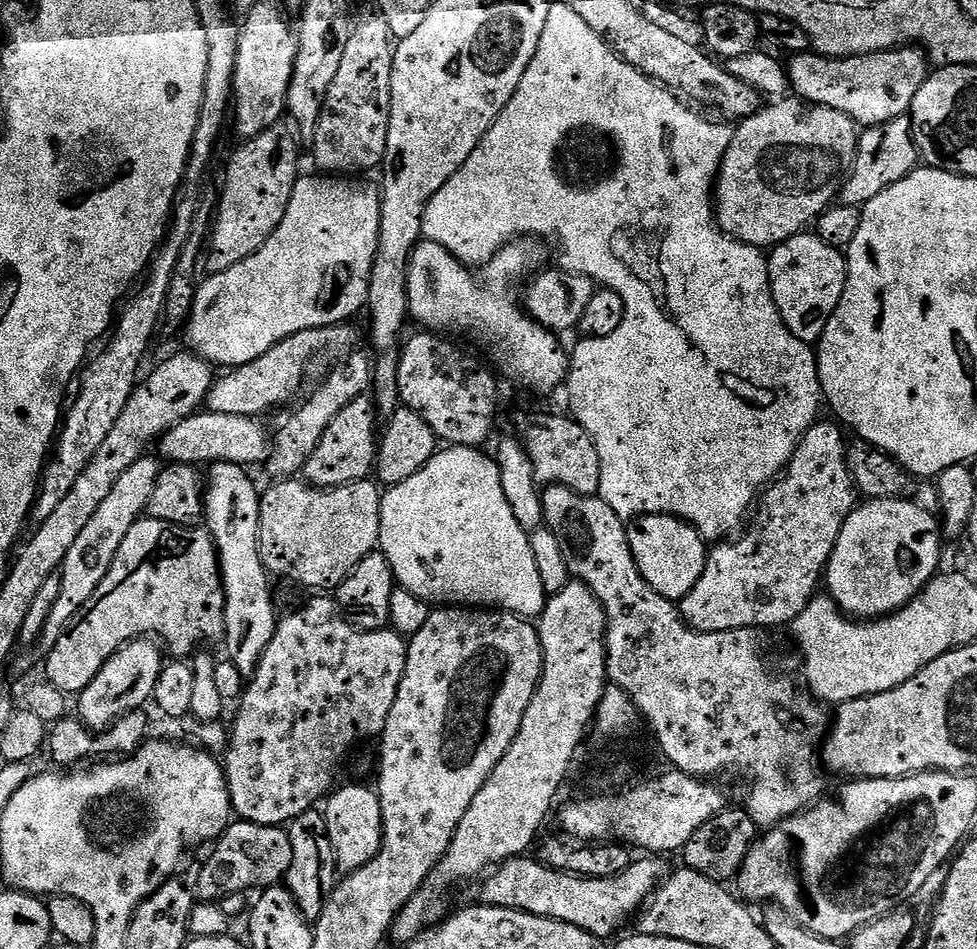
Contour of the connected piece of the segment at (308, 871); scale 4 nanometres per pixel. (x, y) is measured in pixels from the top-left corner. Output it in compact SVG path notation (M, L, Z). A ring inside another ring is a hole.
M313 810L298 814L286 828L290 838L290 850L294 850L294 858L290 862L290 870L286 877L286 887L294 894L294 902L298 902L298 910L310 922L314 922L322 914L324 903L338 883L338 865L334 846L330 846L330 834L326 830L326 818L323 811Z

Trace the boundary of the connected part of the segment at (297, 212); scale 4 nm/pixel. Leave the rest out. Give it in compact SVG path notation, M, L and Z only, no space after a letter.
M315 174L316 176L301 175L294 186L294 194L290 198L290 206L286 206L286 218L282 218L282 222L278 226L278 230L274 230L274 234L270 234L270 238L261 246L254 254L250 254L250 258L246 258L242 262L238 262L238 266L230 266L230 270L225 272L211 273L197 287L196 301L192 307L192 313L189 314L186 321L186 333L188 332L187 347L203 360L208 361L213 366L225 364L225 369L231 370L237 368L240 364L246 362L254 362L254 358L258 358L262 354L269 352L278 342L282 342L286 338L290 338L294 334L298 334L302 330L310 330L311 328L331 328L333 324L342 324L351 321L351 316L356 316L368 303L368 287L370 286L370 274L374 266L374 258L378 250L378 242L380 241L380 198L381 189L376 188L372 184L355 184L352 178L329 178L324 174Z

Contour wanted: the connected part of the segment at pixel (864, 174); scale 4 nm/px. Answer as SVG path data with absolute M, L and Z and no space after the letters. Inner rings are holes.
M907 115L894 118L890 122L865 127L860 133L852 171L848 173L847 180L840 187L839 203L860 208L866 202L870 202L870 198L878 198L882 190L894 186L894 182L902 182L902 178L915 172L919 160L920 152L914 142L912 122Z

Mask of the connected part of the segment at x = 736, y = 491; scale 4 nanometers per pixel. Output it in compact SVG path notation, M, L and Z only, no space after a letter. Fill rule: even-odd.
M559 2L549 3L546 30L542 30L542 39L538 41L538 50L534 54L530 66L526 66L526 74L522 74L522 82L518 82L518 90L514 90L514 98L510 98L510 102L506 102L502 114L498 114L494 126L484 135L482 142L474 150L474 154L470 154L470 158L466 158L466 162L446 182L446 186L442 186L442 190L438 190L438 194L434 194L434 198L430 198L430 206L426 206L426 214L424 215L423 239L433 240L442 246L446 246L446 250L450 250L450 254L454 254L466 265L479 266L486 263L490 258L494 258L494 254L498 254L498 250L502 250L506 244L517 239L518 234L535 234L540 238L549 238L548 236L556 235L560 239L560 261L558 261L558 264L563 271L577 272L583 276L589 276L597 285L614 290L619 294L624 303L622 326L618 326L618 330L614 330L614 334L581 339L581 344L576 349L571 349L568 362L568 379L566 381L568 404L572 407L570 409L571 415L588 431L594 446L598 450L598 458L600 459L600 491L598 495L601 500L608 503L610 510L614 510L614 514L618 514L618 518L625 522L631 522L641 516L673 516L679 520L685 520L691 528L700 531L700 535L704 537L705 541L720 542L727 537L724 536L727 532L734 531L743 522L744 511L751 506L752 499L754 499L754 504L757 497L783 473L788 463L792 461L794 450L800 445L800 440L806 434L806 430L817 423L819 416L816 415L820 412L820 404L822 408L822 393L820 391L820 375L816 365L815 351L798 338L794 338L794 334L790 334L786 322L782 322L782 318L778 314L778 306L774 302L770 290L767 255L759 248L743 244L741 240L735 240L735 238L728 236L716 226L714 185L720 171L720 163L724 161L724 155L732 141L733 129L727 123L717 122L715 119L712 119L713 121L707 120L706 117L699 116L699 114L704 115L697 111L695 107L689 106L685 101L679 99L675 92L669 92L657 80L650 79L649 76L642 74L637 68L626 63L605 40L598 38L598 34L594 34L594 30L590 30L590 26L586 26L586 22L582 22L582 17L579 14L574 14L574 10L570 10L570 6L562 6ZM660 196L685 196L685 198L682 207L680 207L674 202L668 204L667 200ZM652 203L654 205L648 206L644 210L640 234L634 234L633 228L640 218L642 204Z

